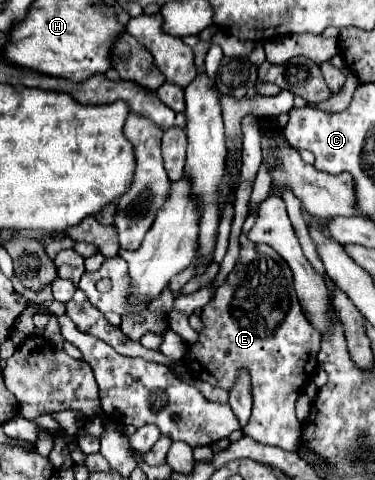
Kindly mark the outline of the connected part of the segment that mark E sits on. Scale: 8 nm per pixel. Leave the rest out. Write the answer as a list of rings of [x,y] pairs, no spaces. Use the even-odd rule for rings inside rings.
[[[247,216],[243,224],[243,232],[239,238],[241,254],[233,272],[217,288],[215,298],[203,308],[201,320],[205,328],[199,332],[199,342],[189,346],[187,350],[187,366],[191,368],[193,378],[205,380],[213,386],[229,390],[239,368],[247,368],[251,372],[251,394],[253,394],[253,412],[245,426],[245,434],[253,440],[269,446],[279,446],[287,452],[297,452],[301,446],[301,422],[295,416],[295,400],[303,392],[307,380],[313,376],[317,368],[317,350],[319,350],[319,330],[307,320],[297,300],[293,288],[293,272],[287,262],[267,244],[255,244],[247,238],[255,216]]]

